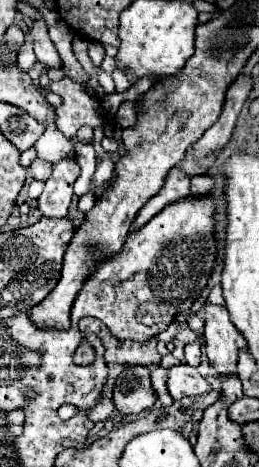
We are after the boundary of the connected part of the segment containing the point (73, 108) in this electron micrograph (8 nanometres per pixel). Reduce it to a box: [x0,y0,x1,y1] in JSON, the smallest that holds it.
[51,78,107,138]

